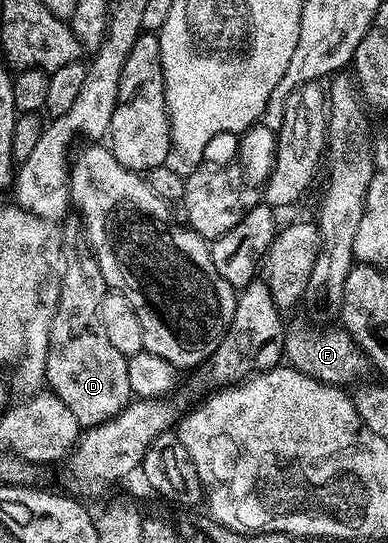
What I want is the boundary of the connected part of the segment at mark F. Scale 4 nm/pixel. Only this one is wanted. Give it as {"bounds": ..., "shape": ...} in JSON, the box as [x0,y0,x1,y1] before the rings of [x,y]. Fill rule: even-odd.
{"bounds":[283,321,369,386],"shape":[[[307,321],[290,322],[283,339],[285,361],[290,368],[309,375],[326,385],[354,386],[369,370],[369,362],[362,349],[355,344],[346,329],[318,329]]]}

